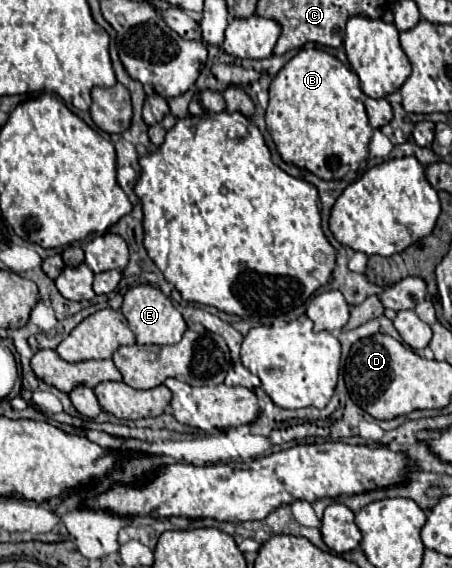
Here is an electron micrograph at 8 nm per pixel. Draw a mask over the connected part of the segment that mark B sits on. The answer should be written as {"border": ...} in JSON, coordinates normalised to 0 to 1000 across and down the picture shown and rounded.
{"border":[[[697,83],[666,86],[595,150],[586,217],[622,280],[719,319],[785,305],[816,273],[825,238],[803,171],[794,136],[746,100]]]}

